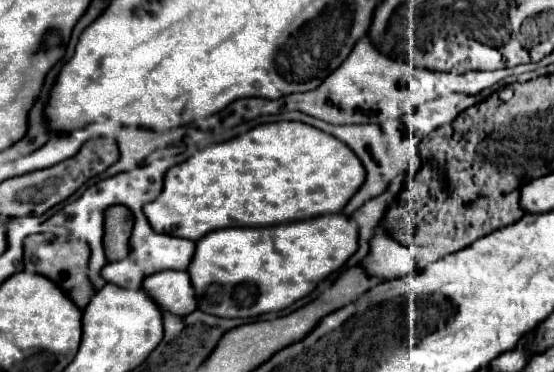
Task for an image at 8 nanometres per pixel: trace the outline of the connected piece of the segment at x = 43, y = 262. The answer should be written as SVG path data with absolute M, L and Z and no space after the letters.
M44 235L28 237L24 241L24 259L32 263L36 273L54 281L74 301L74 305L78 309L84 309L84 305L88 305L90 297L94 295L92 285L86 277L88 257L90 257L90 249L84 241L58 241L58 239L52 239L52 237L44 239Z

